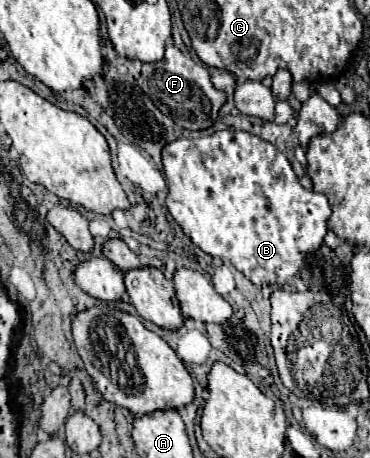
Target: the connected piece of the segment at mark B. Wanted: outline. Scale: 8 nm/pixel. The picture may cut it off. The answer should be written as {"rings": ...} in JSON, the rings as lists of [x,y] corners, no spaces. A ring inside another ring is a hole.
{"rings":[[[222,130],[216,132],[212,136],[204,136],[204,138],[178,138],[174,142],[170,142],[164,150],[162,150],[162,162],[164,162],[164,174],[168,180],[168,198],[166,198],[166,206],[172,214],[172,218],[180,224],[182,232],[198,246],[202,248],[206,254],[210,254],[212,258],[220,258],[220,260],[228,260],[238,272],[242,272],[256,288],[262,286],[286,286],[292,282],[294,276],[298,276],[304,266],[306,266],[306,256],[310,252],[316,252],[322,244],[324,244],[324,236],[328,232],[328,218],[332,214],[328,198],[324,194],[318,194],[314,190],[308,190],[300,184],[296,172],[292,170],[288,158],[270,142],[250,134],[250,132],[242,132],[242,130]]]}

